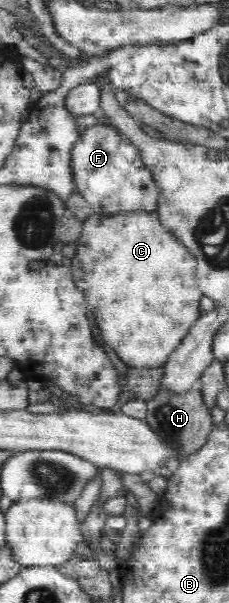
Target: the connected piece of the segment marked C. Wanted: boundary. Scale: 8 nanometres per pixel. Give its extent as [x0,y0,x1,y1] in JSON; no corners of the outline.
[71,211,203,369]

